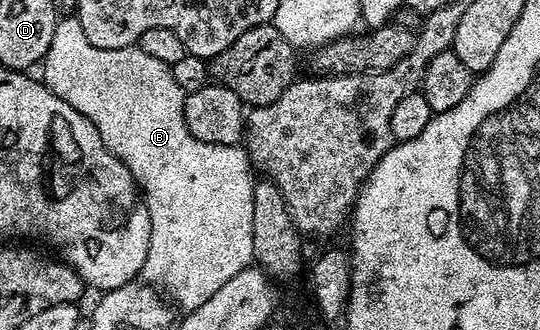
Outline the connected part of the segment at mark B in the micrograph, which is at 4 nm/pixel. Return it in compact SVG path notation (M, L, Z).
M77 18L59 19L52 46L40 65L41 79L64 102L68 102L100 134L104 146L132 174L148 210L150 241L144 258L141 279L155 289L163 290L182 307L183 313L196 310L224 286L240 270L251 267L254 260L252 246L252 190L255 177L250 176L252 165L245 147L220 146L200 142L184 122L186 93L176 84L171 65L144 54L137 46L129 48L97 48L88 42L84 26Z

